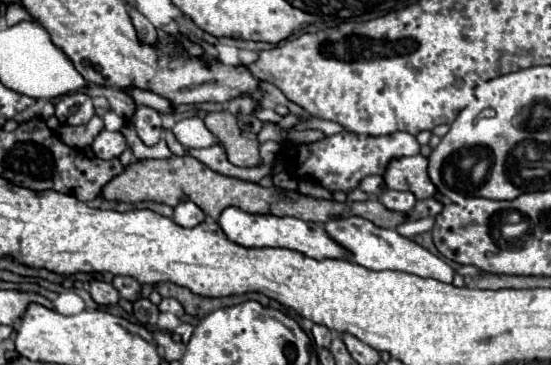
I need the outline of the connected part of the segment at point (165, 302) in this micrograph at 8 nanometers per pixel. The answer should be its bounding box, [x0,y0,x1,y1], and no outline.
[158,299,184,317]

